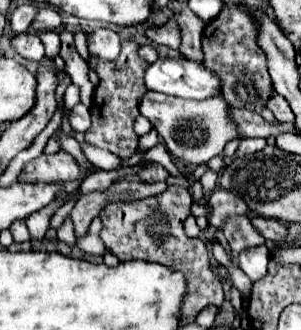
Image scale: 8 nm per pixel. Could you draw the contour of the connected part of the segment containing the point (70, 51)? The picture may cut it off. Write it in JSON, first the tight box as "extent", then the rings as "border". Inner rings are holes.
{"extent":[60,31,94,107],"border":[[[62,31],[62,33],[60,33],[60,39],[62,39],[60,57],[62,57],[64,63],[66,63],[66,73],[70,75],[72,83],[78,85],[82,103],[90,107],[90,103],[92,103],[92,95],[94,95],[94,85],[92,85],[90,79],[88,79],[88,71],[90,71],[90,67],[88,67],[88,63],[78,55],[70,31]]]}

